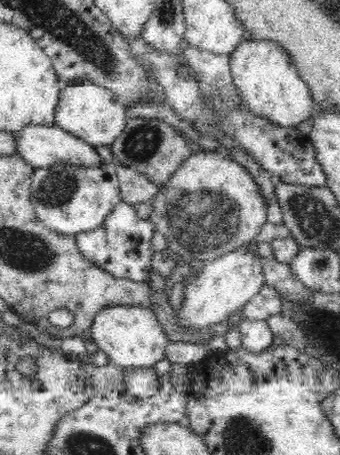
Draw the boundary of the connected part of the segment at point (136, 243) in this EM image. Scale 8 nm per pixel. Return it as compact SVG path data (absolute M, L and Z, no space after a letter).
M121 201L110 213L104 224L96 230L76 235L78 250L96 266L118 279L132 282L149 283L152 276L152 260L154 260L154 232L156 223L152 218L142 220L132 204Z

